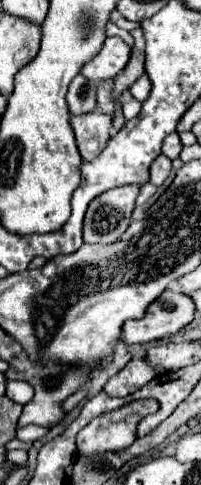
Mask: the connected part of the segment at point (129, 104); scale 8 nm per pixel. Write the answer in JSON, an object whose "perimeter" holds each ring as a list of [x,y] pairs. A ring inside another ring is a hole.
{"perimeter":[[[125,90],[125,92],[121,94],[119,100],[121,100],[121,104],[123,104],[123,116],[125,116],[127,120],[131,120],[131,118],[135,118],[135,116],[139,114],[139,110],[141,110],[141,102],[135,100],[135,98],[131,96],[129,90]]]}

